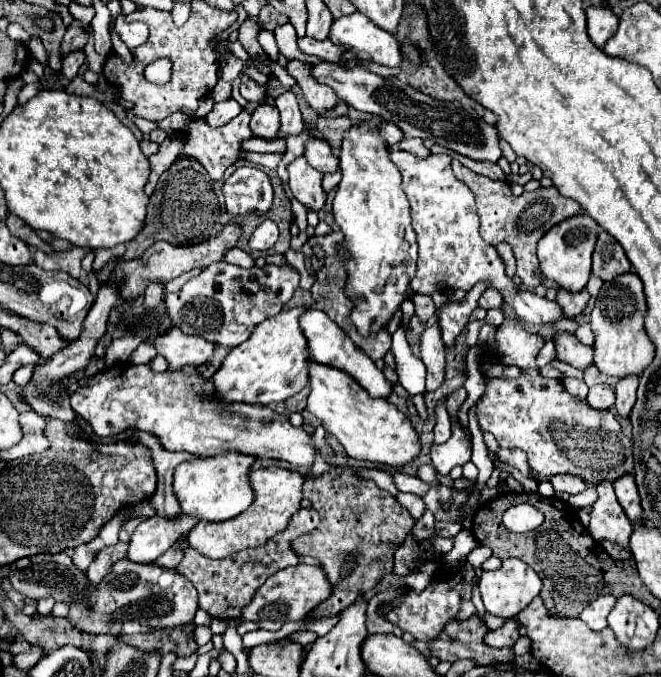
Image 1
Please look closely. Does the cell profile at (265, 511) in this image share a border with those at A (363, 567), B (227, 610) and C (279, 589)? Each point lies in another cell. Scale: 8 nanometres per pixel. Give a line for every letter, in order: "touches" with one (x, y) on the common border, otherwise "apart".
A: touches (301, 488)
B: touches (243, 548)
C: apart

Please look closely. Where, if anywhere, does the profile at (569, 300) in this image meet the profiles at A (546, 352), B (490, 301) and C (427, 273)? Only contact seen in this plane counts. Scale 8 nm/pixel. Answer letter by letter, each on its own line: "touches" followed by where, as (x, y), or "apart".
A: apart
B: apart
C: touches (560, 308)

